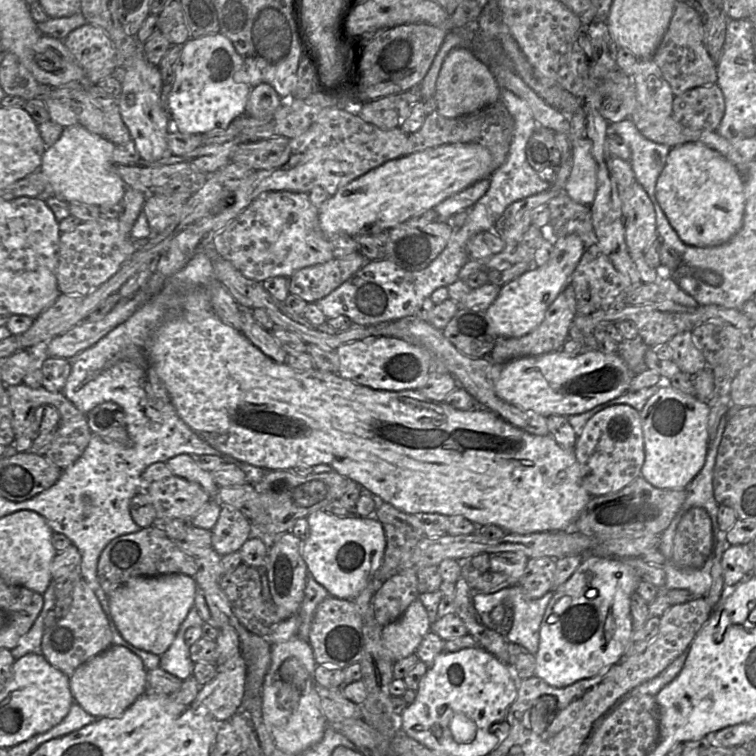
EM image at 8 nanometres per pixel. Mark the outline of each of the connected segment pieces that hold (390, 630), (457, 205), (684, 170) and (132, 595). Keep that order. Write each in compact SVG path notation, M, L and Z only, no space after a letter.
M419 599L414 600L396 620L385 625L382 638L394 661L414 654L430 631L430 625L427 611Z
M484 178L443 200L434 207L438 220L451 222L455 213L470 209L487 192L489 186L490 178Z
M687 142L670 150L656 182L655 196L684 243L713 247L728 242L742 226L743 186L740 173L722 154L701 142Z
M184 574L134 577L109 595L110 613L119 633L128 643L161 656L171 646L194 606L197 591L194 577Z

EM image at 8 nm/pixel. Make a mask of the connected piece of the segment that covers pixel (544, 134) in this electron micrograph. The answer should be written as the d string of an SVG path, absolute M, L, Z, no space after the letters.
M540 125L532 133L526 145L526 157L530 166L540 171L545 167L558 167L561 154L554 140L555 132Z

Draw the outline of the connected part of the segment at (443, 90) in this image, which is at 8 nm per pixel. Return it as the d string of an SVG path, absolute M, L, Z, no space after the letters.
M454 48L445 58L436 81L437 111L444 117L472 114L500 99L501 87L488 64L467 48Z

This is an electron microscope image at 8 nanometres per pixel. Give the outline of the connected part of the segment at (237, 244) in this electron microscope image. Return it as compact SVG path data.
M270 191L258 196L215 235L213 247L245 277L263 282L269 278L289 278L297 270L334 258L329 237L321 230L318 209L306 192Z

